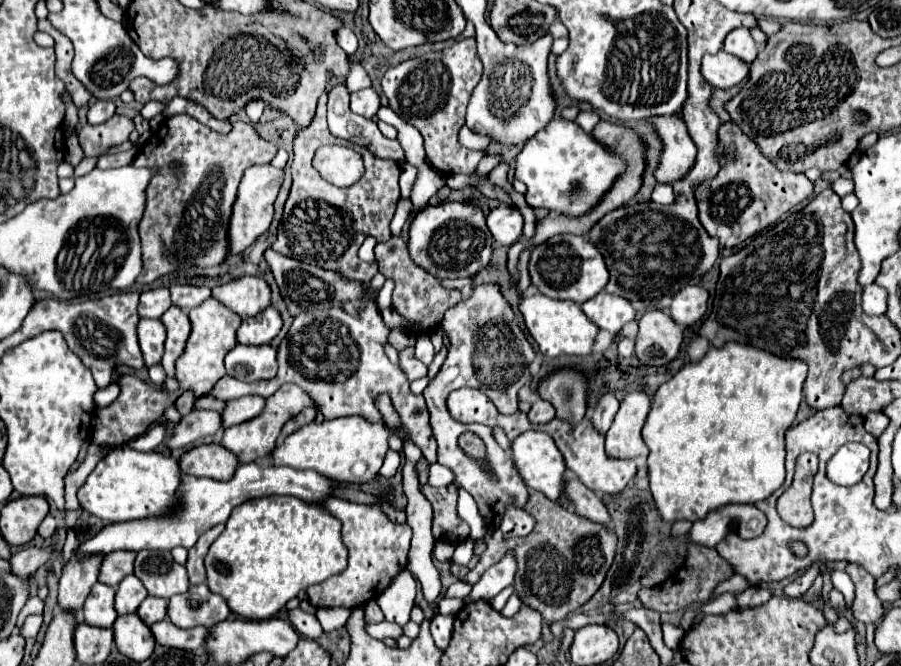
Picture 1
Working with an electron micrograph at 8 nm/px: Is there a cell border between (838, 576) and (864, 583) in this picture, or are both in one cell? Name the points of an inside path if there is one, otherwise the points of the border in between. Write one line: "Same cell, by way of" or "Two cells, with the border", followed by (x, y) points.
Two cells, with the border (845, 570), (849, 574), (851, 581), (853, 581), (853, 583), (855, 584), (855, 601), (853, 601), (853, 604), (850, 607), (850, 609)

